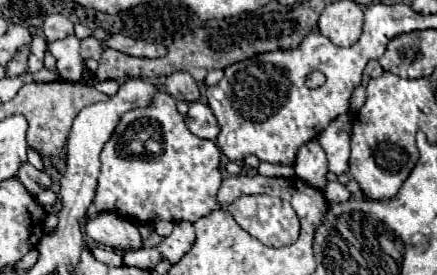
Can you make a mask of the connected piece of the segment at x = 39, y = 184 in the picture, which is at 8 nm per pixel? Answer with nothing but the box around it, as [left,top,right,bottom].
[17,162,51,196]

